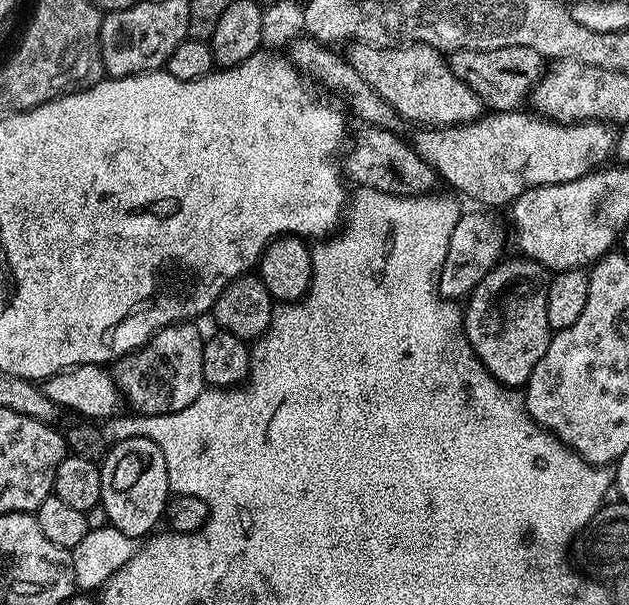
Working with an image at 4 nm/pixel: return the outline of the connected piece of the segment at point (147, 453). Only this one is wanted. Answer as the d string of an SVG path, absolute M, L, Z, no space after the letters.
M145 435L125 439L107 450L106 458L100 466L100 506L108 513L109 526L120 529L120 533L130 535L135 541L149 536L155 530L153 527L158 522L163 522L166 505L172 495L168 481L168 465L164 465L164 453L160 453L160 445L156 445L156 441L147 439Z

